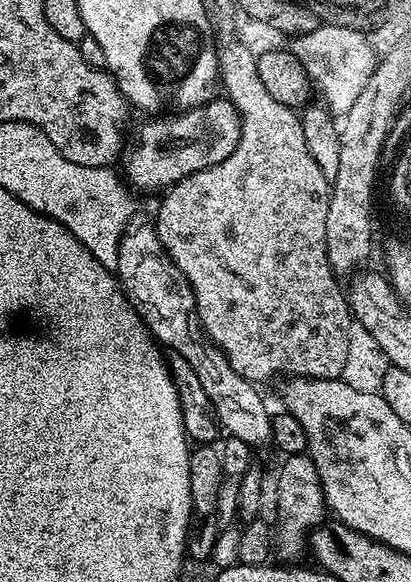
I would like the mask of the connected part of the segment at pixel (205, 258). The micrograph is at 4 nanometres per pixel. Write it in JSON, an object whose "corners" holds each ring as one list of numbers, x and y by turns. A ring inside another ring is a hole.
{"corners":[[229,30,220,31,219,57,221,59,220,85,223,87,224,97,235,104,237,115,241,117,241,135,239,144,227,160,215,164,206,170,195,172,187,176,182,182,174,182,168,187,165,199,157,210,157,222,155,229,161,247,169,254,169,259,183,272,183,276,193,285,193,295,197,300,197,318,206,336,214,346,218,346,225,354,225,359,248,382,262,384,285,374,289,378,335,378,340,379,343,368,347,364,347,344,349,343,349,331,351,329,351,311,349,299,343,286,340,286,338,275,333,273,329,257,327,256,327,208,329,207,329,195,331,182,323,176,319,164,308,151,307,140,304,138,301,119,298,111,291,106,279,104,267,88,263,88,263,80,259,80,257,71,257,54,235,36]]}

